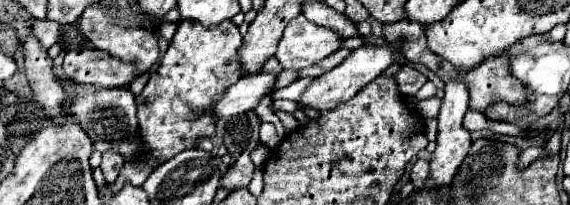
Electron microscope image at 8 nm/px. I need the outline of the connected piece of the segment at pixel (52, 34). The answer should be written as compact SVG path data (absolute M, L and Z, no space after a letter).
M43 19L43 21L35 21L33 31L35 31L37 39L43 43L43 47L45 47L45 49L49 49L49 47L53 47L53 45L59 41L61 25L59 25L57 21Z

